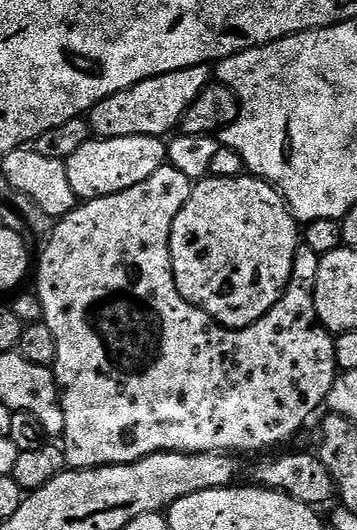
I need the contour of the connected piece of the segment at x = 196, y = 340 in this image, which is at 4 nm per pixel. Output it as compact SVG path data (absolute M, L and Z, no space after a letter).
M165 165L158 169L158 173L154 173L154 177L146 177L146 181L142 181L142 185L134 185L134 189L126 189L122 193L114 193L107 195L101 199L90 199L81 202L74 210L63 219L55 224L56 227L52 231L52 236L48 239L48 244L44 247L44 252L40 255L40 268L35 268L34 279L36 275L35 294L40 296L42 301L42 309L44 317L42 322L50 329L50 333L54 333L54 341L58 341L58 357L56 358L55 373L56 381L60 385L60 404L64 410L64 433L62 436L62 450L64 452L65 464L73 471L87 471L90 467L117 467L123 463L137 463L139 459L145 459L151 455L160 455L163 451L179 451L181 455L197 455L198 453L206 453L207 451L223 451L225 453L241 453L240 451L260 451L263 447L276 447L279 443L287 441L291 435L296 435L304 427L304 422L315 413L319 407L323 408L328 401L328 394L334 385L338 374L336 358L334 357L335 338L330 334L327 327L323 327L320 318L316 312L316 278L318 277L318 269L320 268L320 255L314 253L314 249L300 245L297 246L296 256L294 257L294 269L292 270L292 280L288 283L288 288L284 290L280 300L277 301L269 311L262 316L257 323L249 327L241 327L233 329L224 327L216 319L211 319L207 313L200 307L195 307L193 303L187 303L186 300L178 293L178 285L174 281L174 273L172 272L172 258L170 257L170 233L174 225L174 217L178 217L178 213L182 213L182 209L186 205L186 201L190 201L194 181L190 177L186 177L186 173L178 173L178 169L174 169L170 165Z

